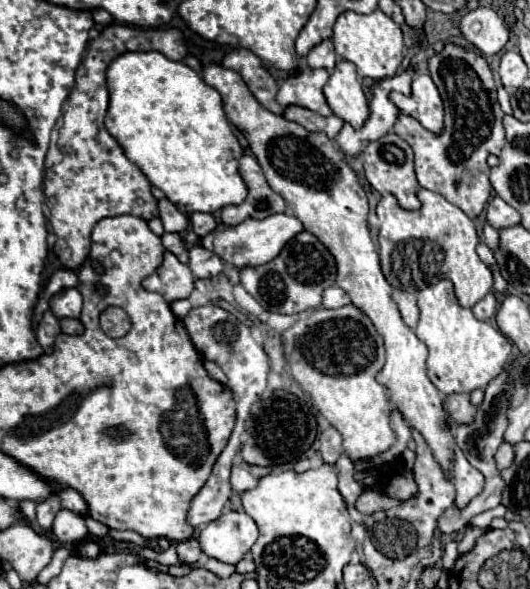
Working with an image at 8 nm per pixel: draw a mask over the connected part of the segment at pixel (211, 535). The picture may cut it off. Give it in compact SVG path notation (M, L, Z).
M229 511L199 531L199 545L207 557L235 565L257 541L257 525L245 511Z

